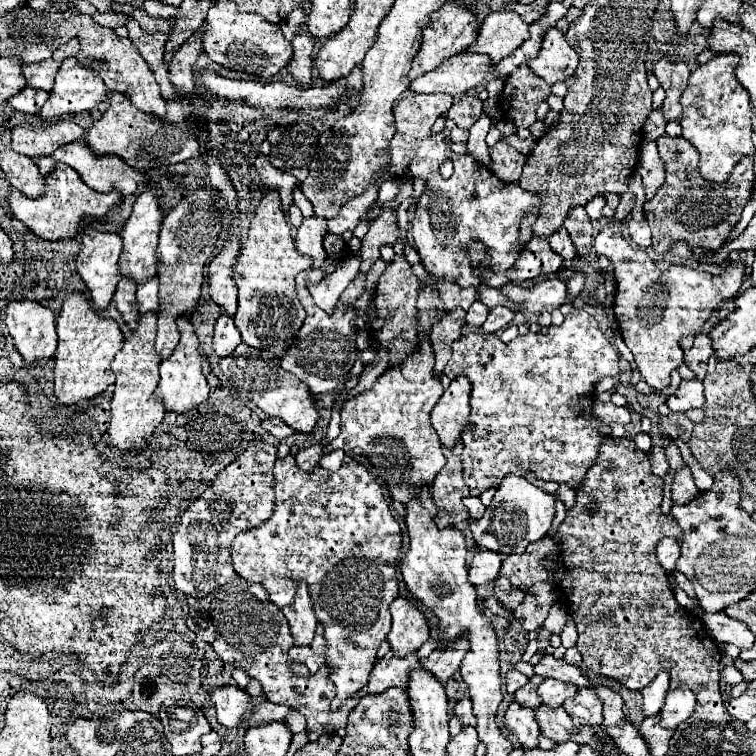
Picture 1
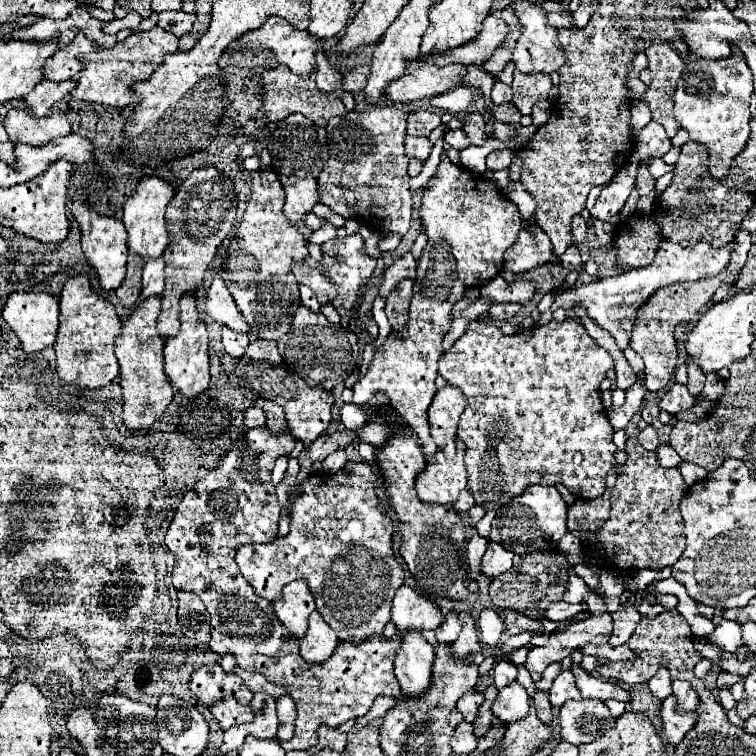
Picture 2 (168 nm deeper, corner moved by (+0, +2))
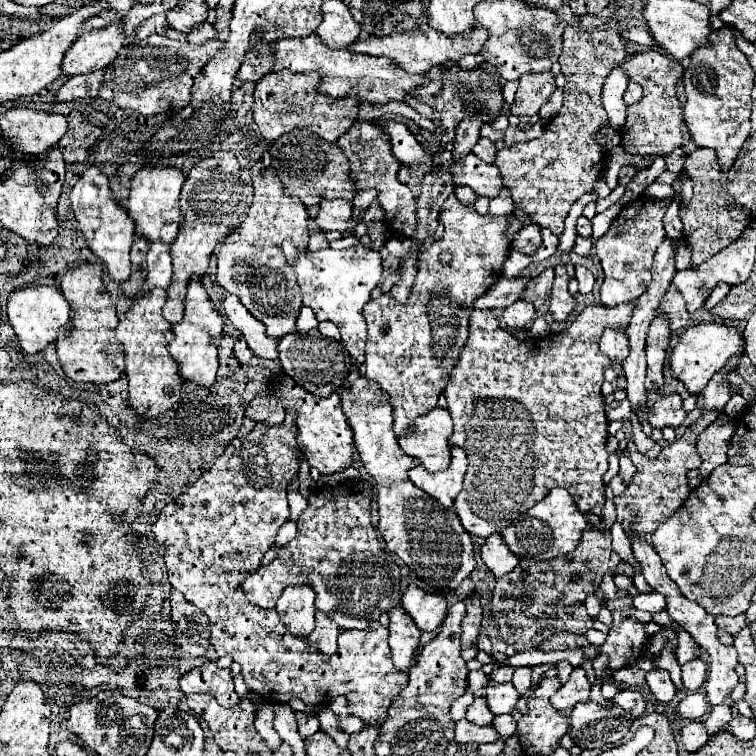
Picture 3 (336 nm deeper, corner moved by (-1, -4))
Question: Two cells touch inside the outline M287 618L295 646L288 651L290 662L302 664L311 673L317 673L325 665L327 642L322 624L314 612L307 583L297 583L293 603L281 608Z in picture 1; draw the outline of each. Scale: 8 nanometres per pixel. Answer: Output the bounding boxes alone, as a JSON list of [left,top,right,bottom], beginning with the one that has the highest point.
[[281,583,318,646],[288,624,327,673]]

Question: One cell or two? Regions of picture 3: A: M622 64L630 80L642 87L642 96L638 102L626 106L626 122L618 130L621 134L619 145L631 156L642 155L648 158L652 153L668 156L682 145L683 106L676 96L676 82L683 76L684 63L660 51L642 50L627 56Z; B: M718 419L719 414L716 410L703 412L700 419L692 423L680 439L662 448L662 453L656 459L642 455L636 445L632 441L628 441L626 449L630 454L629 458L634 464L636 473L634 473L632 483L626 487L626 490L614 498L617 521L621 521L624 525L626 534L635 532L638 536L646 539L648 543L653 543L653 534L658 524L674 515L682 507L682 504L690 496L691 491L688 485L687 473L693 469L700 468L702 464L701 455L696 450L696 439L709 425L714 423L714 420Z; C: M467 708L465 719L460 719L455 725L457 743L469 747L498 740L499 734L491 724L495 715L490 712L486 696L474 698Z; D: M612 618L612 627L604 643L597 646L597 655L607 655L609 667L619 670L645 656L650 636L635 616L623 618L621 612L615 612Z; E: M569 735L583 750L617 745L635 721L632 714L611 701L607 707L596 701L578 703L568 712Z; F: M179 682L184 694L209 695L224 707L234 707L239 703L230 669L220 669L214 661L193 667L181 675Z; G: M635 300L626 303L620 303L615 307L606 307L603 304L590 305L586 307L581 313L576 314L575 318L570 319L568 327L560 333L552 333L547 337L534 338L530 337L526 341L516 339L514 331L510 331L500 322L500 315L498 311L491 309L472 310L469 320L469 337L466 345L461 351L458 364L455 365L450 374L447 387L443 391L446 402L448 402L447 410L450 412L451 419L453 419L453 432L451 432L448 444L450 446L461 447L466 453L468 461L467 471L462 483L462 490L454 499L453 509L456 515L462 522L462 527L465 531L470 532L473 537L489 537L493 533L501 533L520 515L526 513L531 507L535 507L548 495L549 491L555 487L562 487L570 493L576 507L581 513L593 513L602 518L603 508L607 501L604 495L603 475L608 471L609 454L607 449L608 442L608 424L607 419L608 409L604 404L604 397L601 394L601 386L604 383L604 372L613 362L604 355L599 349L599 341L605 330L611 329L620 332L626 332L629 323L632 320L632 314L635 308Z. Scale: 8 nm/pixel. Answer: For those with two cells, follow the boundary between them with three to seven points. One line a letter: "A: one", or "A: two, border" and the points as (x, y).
A: one
B: one
C: two, border (465, 718), (480, 725), (491, 724)
D: one
E: one
F: one
G: one

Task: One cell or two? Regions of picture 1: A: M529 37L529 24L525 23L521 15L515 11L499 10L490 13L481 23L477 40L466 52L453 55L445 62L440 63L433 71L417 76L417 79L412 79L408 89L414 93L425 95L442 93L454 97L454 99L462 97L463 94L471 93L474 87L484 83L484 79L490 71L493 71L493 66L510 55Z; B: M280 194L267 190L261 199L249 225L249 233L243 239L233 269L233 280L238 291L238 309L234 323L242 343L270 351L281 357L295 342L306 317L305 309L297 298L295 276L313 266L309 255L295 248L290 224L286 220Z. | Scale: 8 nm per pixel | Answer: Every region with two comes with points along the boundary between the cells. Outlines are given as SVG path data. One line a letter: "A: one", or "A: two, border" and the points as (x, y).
A: two, border (467, 51), (483, 53), (490, 60), (492, 66)
B: one

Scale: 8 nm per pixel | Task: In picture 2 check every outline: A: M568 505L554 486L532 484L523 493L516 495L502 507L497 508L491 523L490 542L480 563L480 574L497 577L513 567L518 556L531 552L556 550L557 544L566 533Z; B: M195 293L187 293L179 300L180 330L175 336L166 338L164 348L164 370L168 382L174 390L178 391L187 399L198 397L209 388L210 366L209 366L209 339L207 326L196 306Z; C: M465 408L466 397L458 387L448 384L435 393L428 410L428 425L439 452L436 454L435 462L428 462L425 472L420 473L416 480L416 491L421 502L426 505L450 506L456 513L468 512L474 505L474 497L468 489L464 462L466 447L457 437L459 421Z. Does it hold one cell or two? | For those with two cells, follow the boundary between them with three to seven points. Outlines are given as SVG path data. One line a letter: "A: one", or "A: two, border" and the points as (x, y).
A: two, border (490, 541), (498, 542), (517, 556)
B: one
C: two, border (458, 438), (454, 442), (455, 453), (453, 457), (447, 457), (439, 450)

